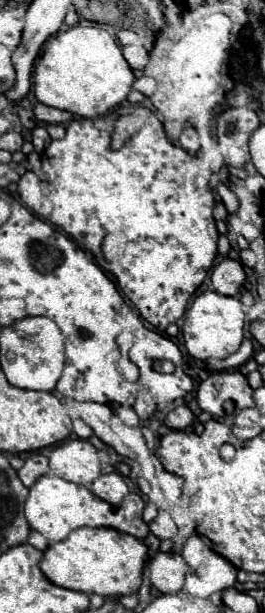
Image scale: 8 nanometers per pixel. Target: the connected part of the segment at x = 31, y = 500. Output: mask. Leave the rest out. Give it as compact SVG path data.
M47 473L39 477L39 481L35 481L35 485L29 489L29 495L25 499L25 517L27 517L27 523L33 529L37 529L47 541L59 541L77 527L115 527L135 539L145 539L149 531L147 531L147 525L141 521L143 507L145 507L143 497L131 493L121 505L121 509L113 513L111 507L99 497L91 495L87 487L61 479L53 473Z

